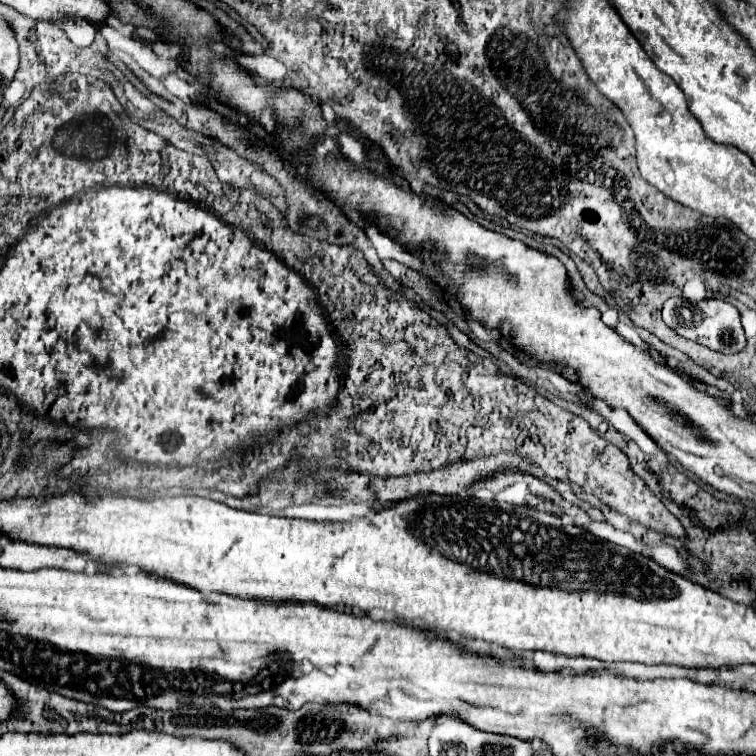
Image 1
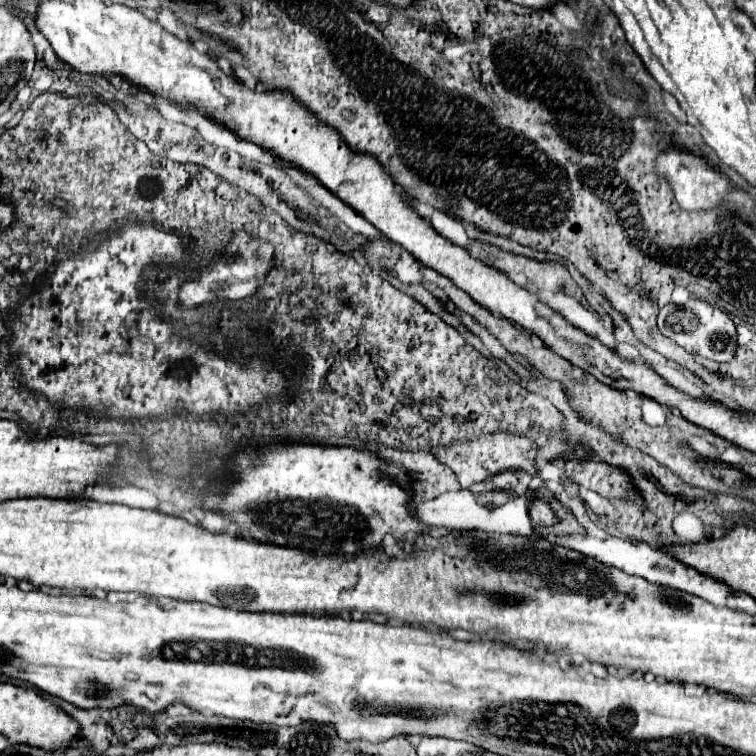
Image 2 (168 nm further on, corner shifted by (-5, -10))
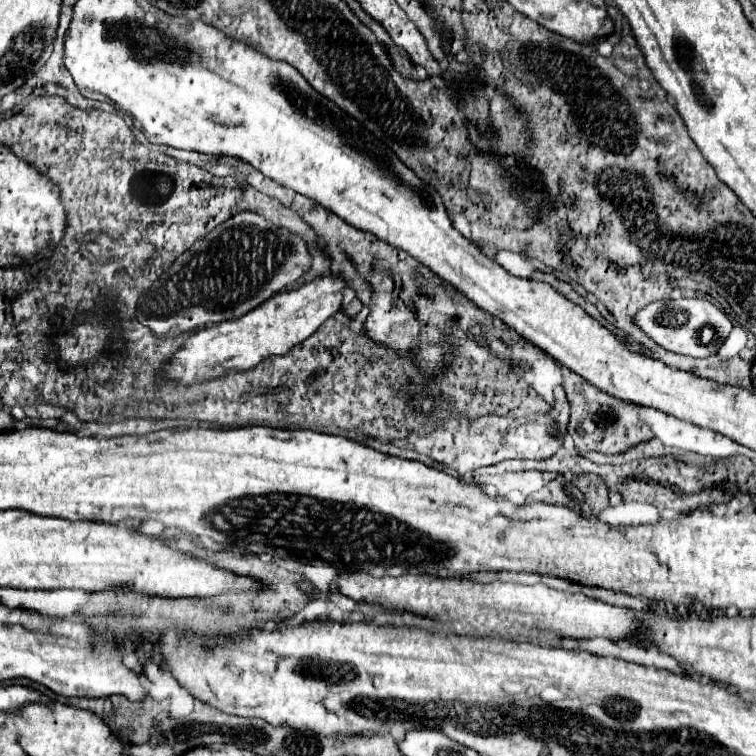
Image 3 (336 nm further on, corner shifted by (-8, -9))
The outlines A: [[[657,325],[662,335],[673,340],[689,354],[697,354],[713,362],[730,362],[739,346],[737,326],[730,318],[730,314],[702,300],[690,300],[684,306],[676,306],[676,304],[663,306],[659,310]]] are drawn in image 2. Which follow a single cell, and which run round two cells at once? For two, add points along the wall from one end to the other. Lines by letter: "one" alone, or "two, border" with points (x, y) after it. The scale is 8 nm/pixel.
A: one

